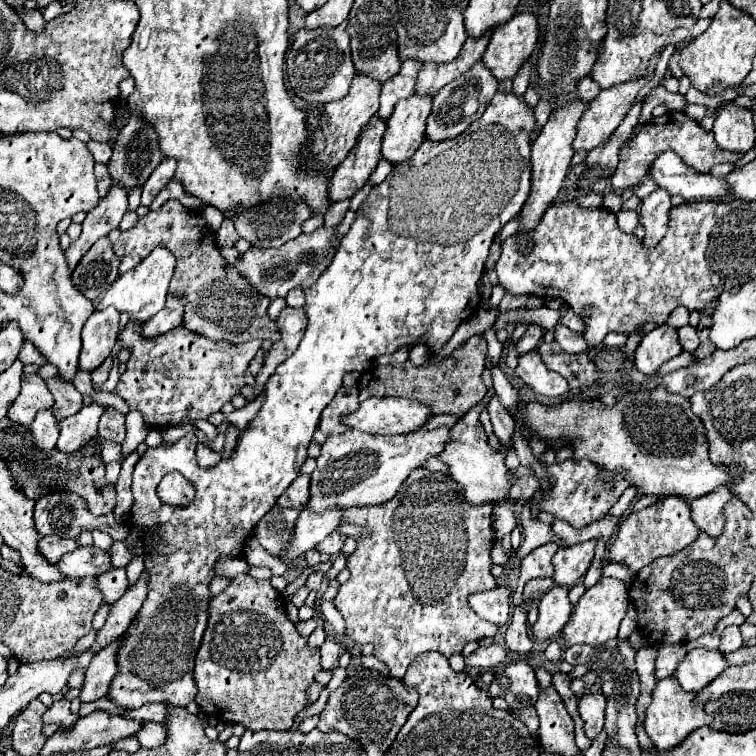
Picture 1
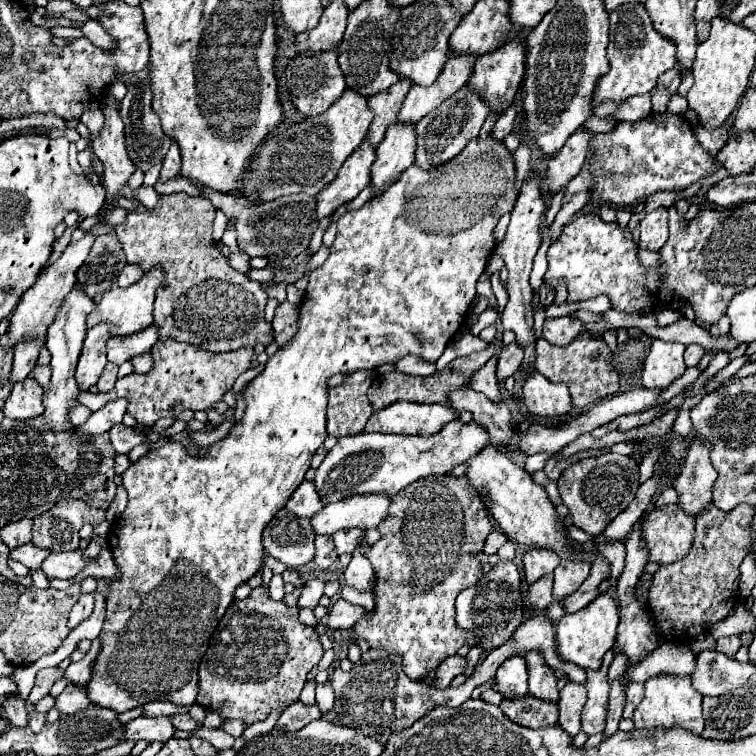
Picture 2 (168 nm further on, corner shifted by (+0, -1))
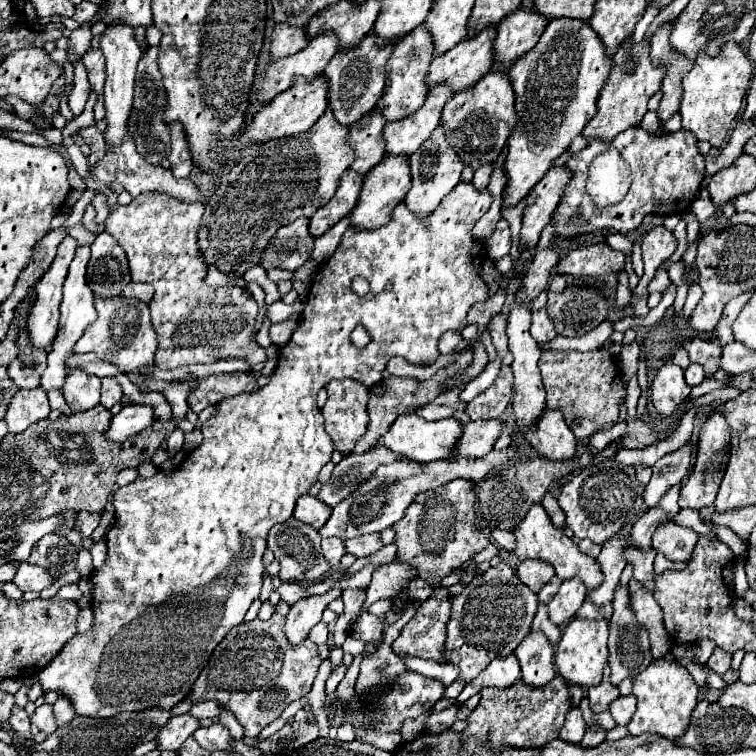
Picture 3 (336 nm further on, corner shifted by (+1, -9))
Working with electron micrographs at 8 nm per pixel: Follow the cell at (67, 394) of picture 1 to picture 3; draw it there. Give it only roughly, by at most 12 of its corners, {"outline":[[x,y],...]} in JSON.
{"outline":[[11,361],[7,375],[19,389],[35,389],[39,375],[19,361]]}

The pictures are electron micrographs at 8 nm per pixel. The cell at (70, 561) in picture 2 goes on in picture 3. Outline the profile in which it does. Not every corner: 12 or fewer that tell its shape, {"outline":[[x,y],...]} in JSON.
{"outline":[[21,561],[13,583],[25,591],[43,591],[53,577],[37,565]]}

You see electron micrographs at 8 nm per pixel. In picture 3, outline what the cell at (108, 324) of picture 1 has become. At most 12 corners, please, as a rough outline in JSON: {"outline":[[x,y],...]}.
{"outline":[[67,373],[63,397],[73,413],[99,405],[101,379]]}

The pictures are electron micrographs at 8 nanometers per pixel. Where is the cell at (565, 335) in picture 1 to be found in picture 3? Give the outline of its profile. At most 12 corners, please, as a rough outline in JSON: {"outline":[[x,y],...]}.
{"outline":[[545,309],[533,313],[531,335],[535,341],[551,341],[557,333]]}

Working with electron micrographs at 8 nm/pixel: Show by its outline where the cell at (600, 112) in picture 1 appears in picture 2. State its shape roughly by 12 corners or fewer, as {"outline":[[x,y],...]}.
{"outline":[[580,127],[548,163],[546,189],[560,191],[590,155],[592,131]]}

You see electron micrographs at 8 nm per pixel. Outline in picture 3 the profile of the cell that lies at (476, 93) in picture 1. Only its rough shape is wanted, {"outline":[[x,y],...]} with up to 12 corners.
{"outline":[[439,125],[409,159],[405,205],[419,219],[459,183],[463,163],[445,155]]}

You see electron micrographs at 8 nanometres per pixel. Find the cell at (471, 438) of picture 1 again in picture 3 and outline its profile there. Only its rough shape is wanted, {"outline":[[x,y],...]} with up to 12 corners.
{"outline":[[541,505],[513,531],[519,559],[549,561],[561,581],[587,591],[603,583],[599,563],[583,555]]}

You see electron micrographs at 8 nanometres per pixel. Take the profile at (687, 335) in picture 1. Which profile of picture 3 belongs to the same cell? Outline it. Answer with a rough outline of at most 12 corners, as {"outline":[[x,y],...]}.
{"outline":[[691,363],[685,371],[689,387],[701,385],[705,379],[703,367]]}

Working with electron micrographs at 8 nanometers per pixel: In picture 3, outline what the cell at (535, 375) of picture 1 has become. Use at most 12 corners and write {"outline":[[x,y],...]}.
{"outline":[[545,409],[527,443],[545,459],[567,461],[577,439],[559,411]]}

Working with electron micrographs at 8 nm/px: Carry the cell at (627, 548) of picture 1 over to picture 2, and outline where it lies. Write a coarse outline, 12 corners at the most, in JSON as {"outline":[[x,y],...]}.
{"outline":[[664,505],[642,519],[648,561],[674,563],[692,545],[694,517]]}

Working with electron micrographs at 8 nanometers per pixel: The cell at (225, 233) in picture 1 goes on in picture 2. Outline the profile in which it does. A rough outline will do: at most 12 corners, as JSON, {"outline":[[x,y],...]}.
{"outline":[[232,251],[228,263],[236,271],[250,269],[250,257],[244,251]]}

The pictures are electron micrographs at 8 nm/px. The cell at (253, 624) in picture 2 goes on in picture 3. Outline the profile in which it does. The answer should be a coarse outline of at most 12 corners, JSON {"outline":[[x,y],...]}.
{"outline":[[283,615],[233,627],[191,701],[257,737],[307,695],[323,659]]}

